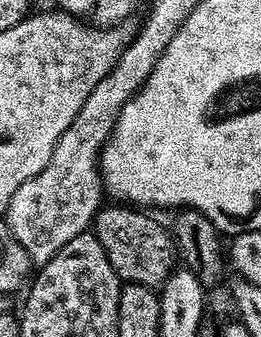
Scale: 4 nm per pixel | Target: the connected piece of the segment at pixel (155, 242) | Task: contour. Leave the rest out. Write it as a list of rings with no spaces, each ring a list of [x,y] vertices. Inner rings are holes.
[[[127,203],[105,204],[96,215],[94,232],[98,243],[102,243],[102,251],[106,251],[106,259],[110,259],[110,267],[114,267],[121,282],[160,287],[177,268],[177,240],[167,224],[159,225],[148,213],[151,212],[141,211]]]

